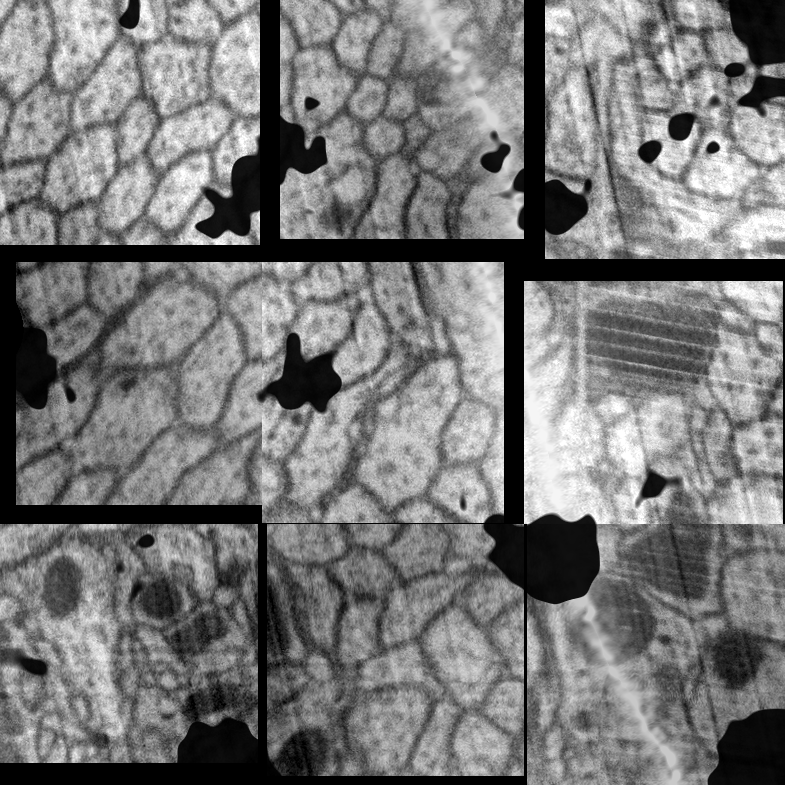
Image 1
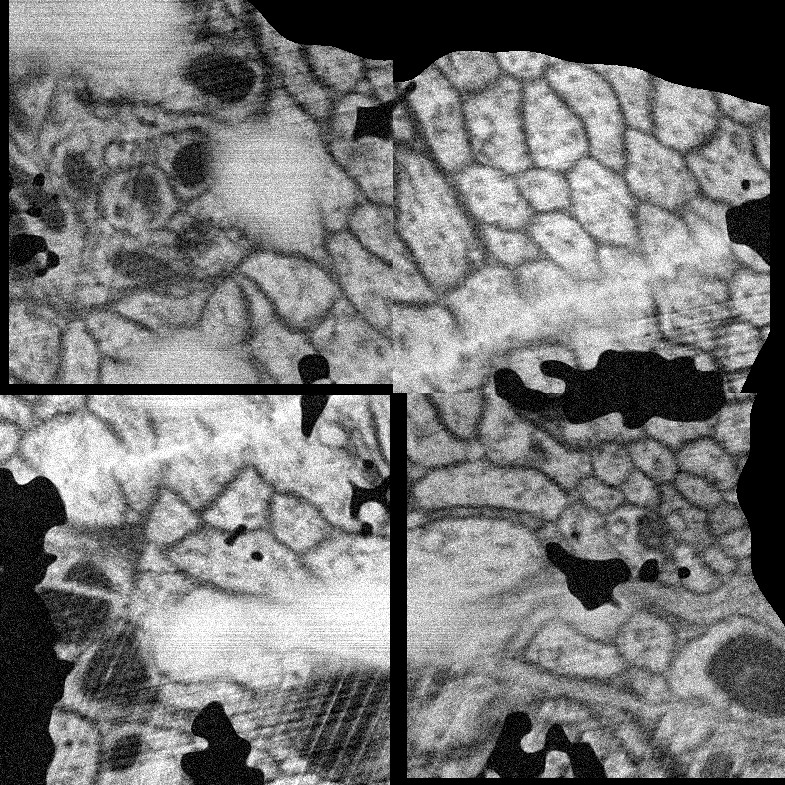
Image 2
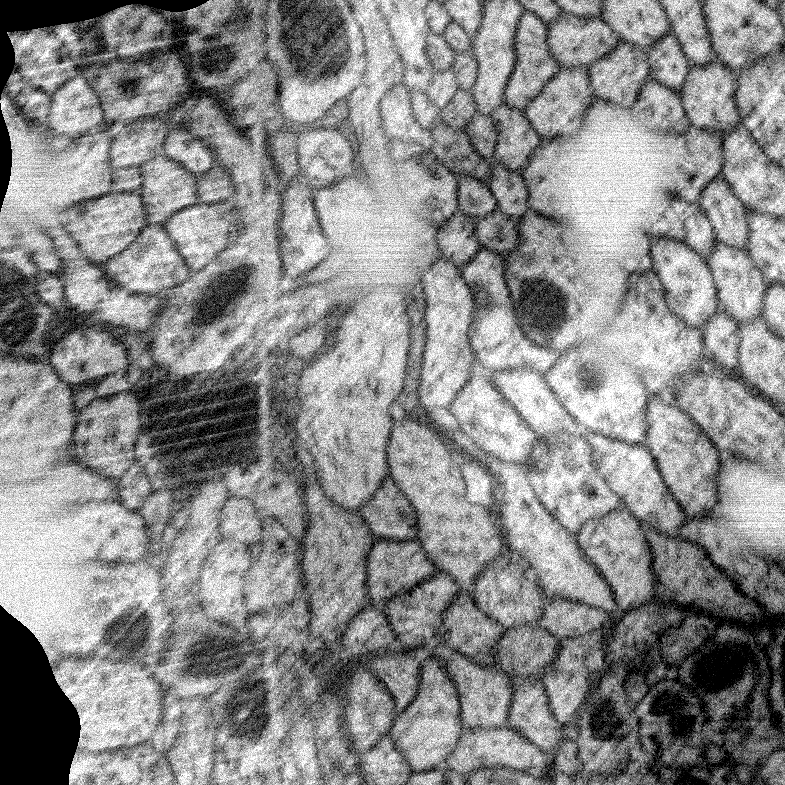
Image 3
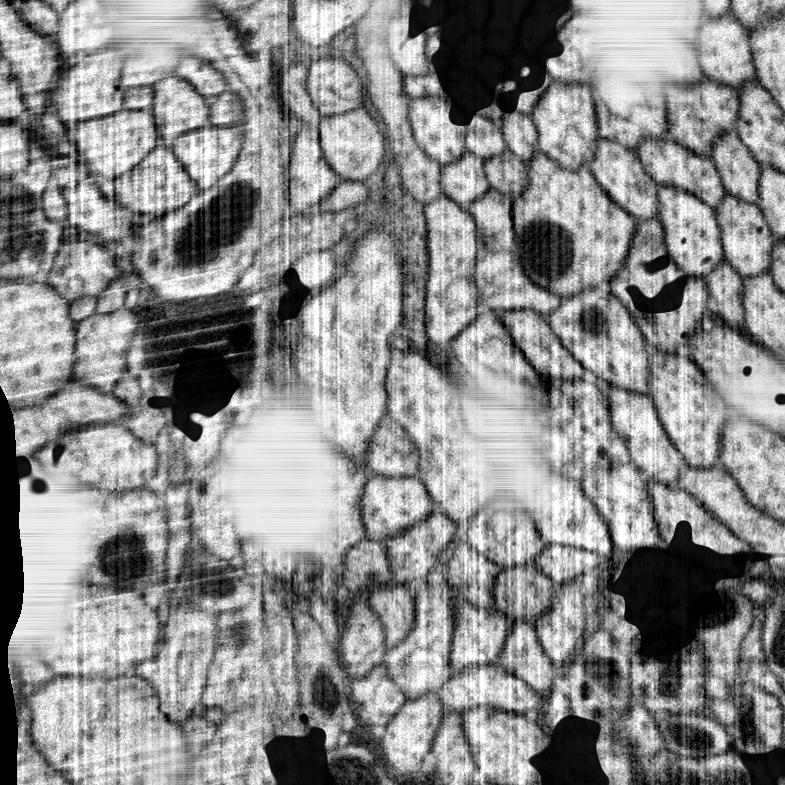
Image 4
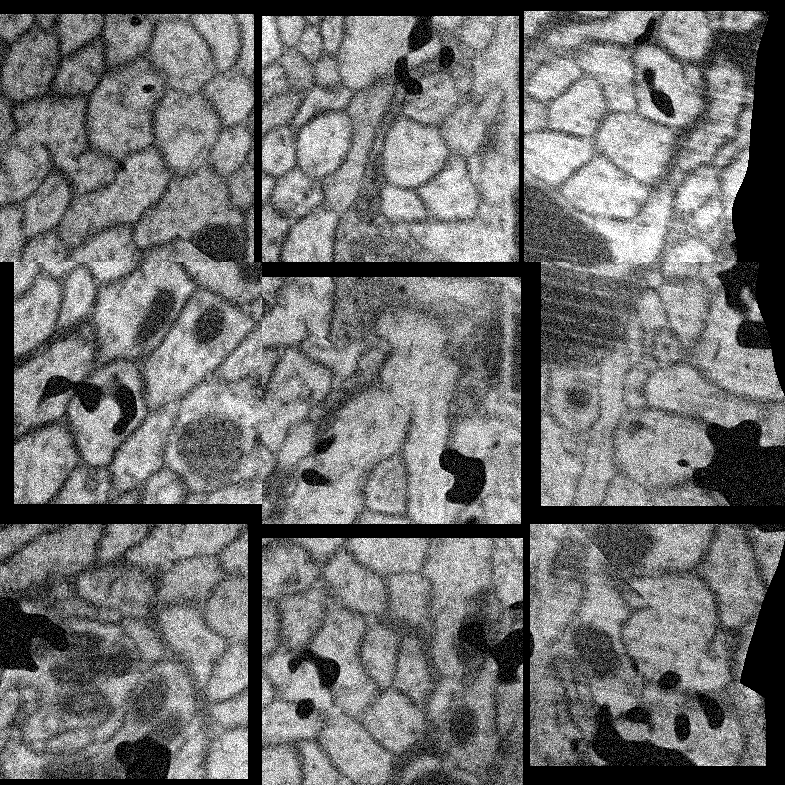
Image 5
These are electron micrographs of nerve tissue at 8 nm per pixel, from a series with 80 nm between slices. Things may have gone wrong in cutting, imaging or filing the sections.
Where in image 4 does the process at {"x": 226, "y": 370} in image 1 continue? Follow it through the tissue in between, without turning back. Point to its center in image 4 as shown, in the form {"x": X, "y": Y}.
{"x": 692, "y": 413}

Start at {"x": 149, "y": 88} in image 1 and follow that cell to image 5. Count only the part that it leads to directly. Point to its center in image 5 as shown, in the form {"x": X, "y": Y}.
{"x": 55, "y": 127}

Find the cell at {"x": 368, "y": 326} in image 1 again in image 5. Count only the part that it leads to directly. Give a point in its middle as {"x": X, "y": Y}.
{"x": 297, "y": 383}

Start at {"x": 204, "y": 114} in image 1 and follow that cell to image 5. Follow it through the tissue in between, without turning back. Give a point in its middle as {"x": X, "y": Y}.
{"x": 124, "y": 202}

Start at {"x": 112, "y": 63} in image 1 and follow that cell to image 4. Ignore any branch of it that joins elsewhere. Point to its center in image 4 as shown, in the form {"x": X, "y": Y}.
{"x": 773, "y": 139}

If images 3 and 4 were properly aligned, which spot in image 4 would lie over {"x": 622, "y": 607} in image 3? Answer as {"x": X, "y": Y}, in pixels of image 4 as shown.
{"x": 610, "y": 547}

